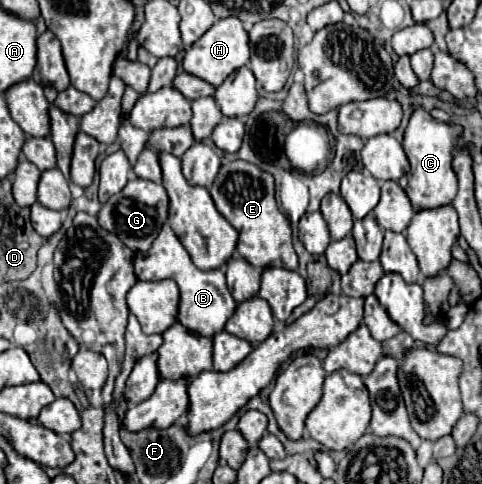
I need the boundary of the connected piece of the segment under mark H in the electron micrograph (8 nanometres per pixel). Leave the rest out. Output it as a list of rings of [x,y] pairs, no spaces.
[[[228,16],[224,20],[218,20],[200,40],[196,40],[190,48],[186,48],[182,66],[188,74],[198,76],[206,80],[212,86],[220,86],[228,74],[232,74],[236,68],[244,66],[250,60],[250,48],[248,48],[248,34],[236,16]]]

